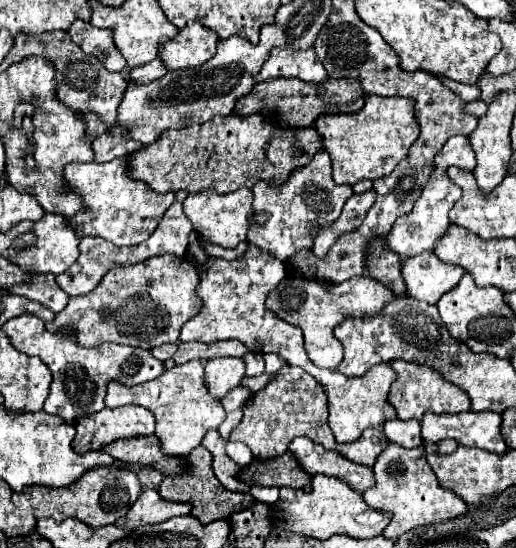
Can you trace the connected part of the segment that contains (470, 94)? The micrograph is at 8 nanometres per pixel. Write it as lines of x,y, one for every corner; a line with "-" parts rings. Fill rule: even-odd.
437,76
453,94
457,94
463,102
475,102
475,100
479,100
479,96
481,96
481,90
479,90
479,86
465,86
465,84
461,84
461,82
455,82
455,80
451,80
451,78
445,78
445,76

